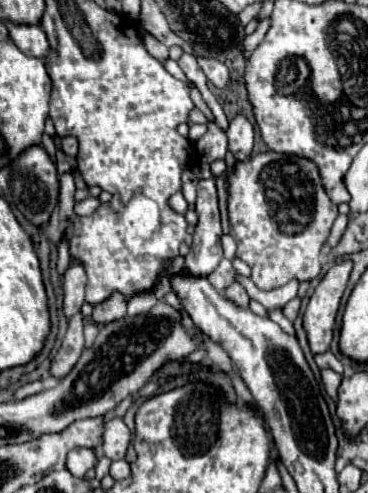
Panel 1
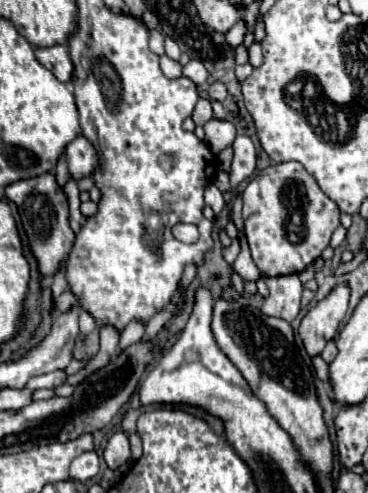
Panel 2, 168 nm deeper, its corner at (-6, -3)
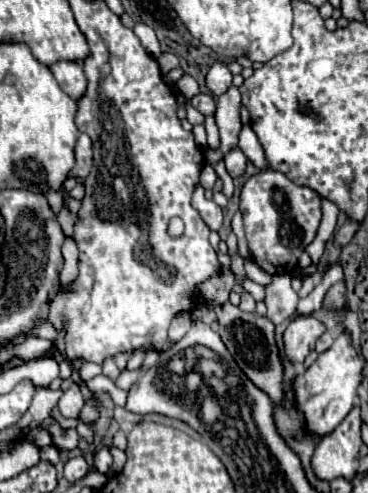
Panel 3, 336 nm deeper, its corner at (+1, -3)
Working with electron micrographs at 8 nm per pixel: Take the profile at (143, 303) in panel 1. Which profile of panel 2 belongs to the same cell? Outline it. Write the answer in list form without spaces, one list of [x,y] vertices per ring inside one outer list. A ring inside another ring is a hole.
[[[140,319],[130,321],[130,323],[124,327],[122,335],[120,335],[120,347],[128,347],[128,343],[140,341],[142,335],[144,335],[144,331],[146,331],[146,325],[144,325]]]

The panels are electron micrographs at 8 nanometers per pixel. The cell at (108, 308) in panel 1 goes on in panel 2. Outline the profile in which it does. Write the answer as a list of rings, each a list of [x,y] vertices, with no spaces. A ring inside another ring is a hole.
[[[102,325],[99,330],[100,348],[97,355],[89,361],[87,366],[75,375],[68,376],[66,382],[78,385],[88,375],[96,373],[108,364],[108,361],[116,355],[120,339],[120,329],[116,325]]]

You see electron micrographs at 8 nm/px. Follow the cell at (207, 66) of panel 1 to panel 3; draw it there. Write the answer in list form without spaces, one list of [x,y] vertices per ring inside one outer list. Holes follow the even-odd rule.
[[[199,93],[199,95],[195,95],[195,97],[191,99],[191,105],[193,105],[197,111],[201,111],[205,117],[209,117],[209,115],[215,113],[215,99],[213,99],[213,95]]]

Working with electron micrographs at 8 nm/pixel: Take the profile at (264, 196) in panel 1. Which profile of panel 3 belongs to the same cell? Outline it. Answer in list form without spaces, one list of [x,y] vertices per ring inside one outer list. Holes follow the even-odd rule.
[[[267,169],[253,175],[241,189],[245,237],[253,261],[271,275],[291,275],[303,251],[317,235],[321,223],[321,197],[309,187],[299,187],[283,173]]]

